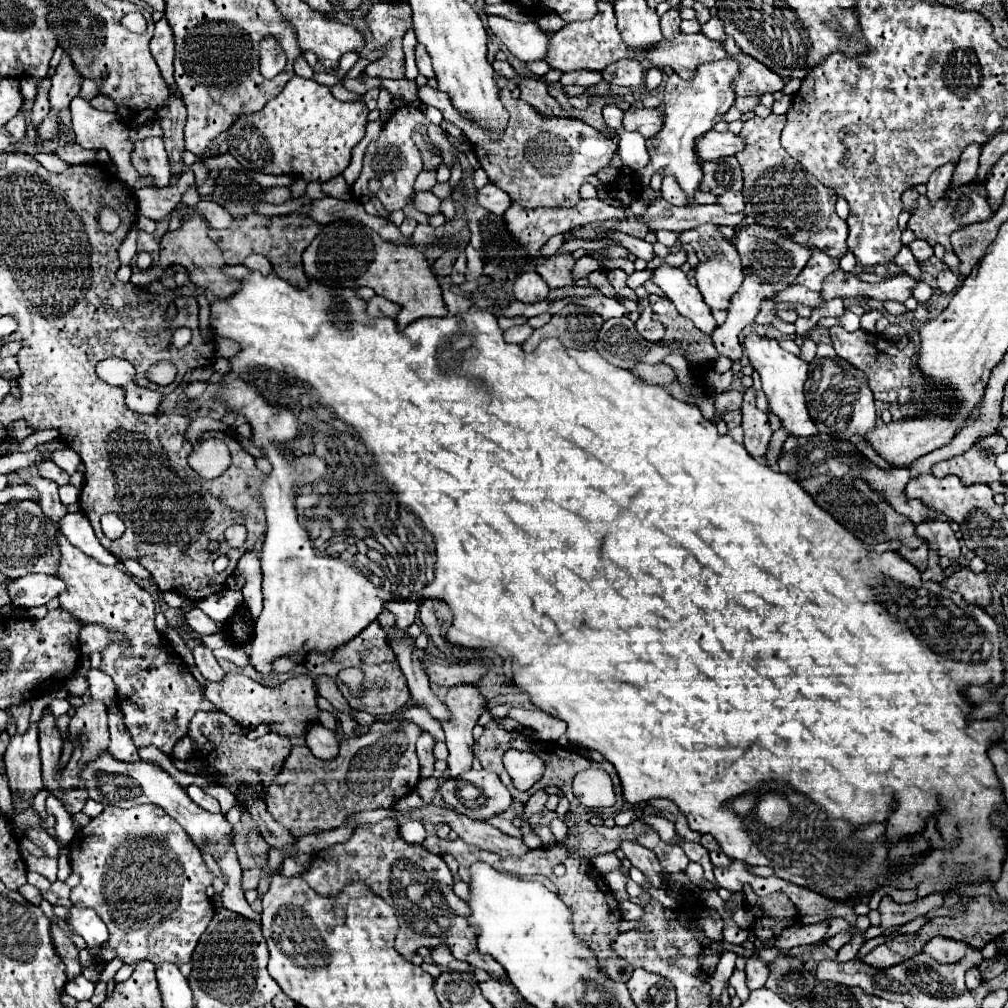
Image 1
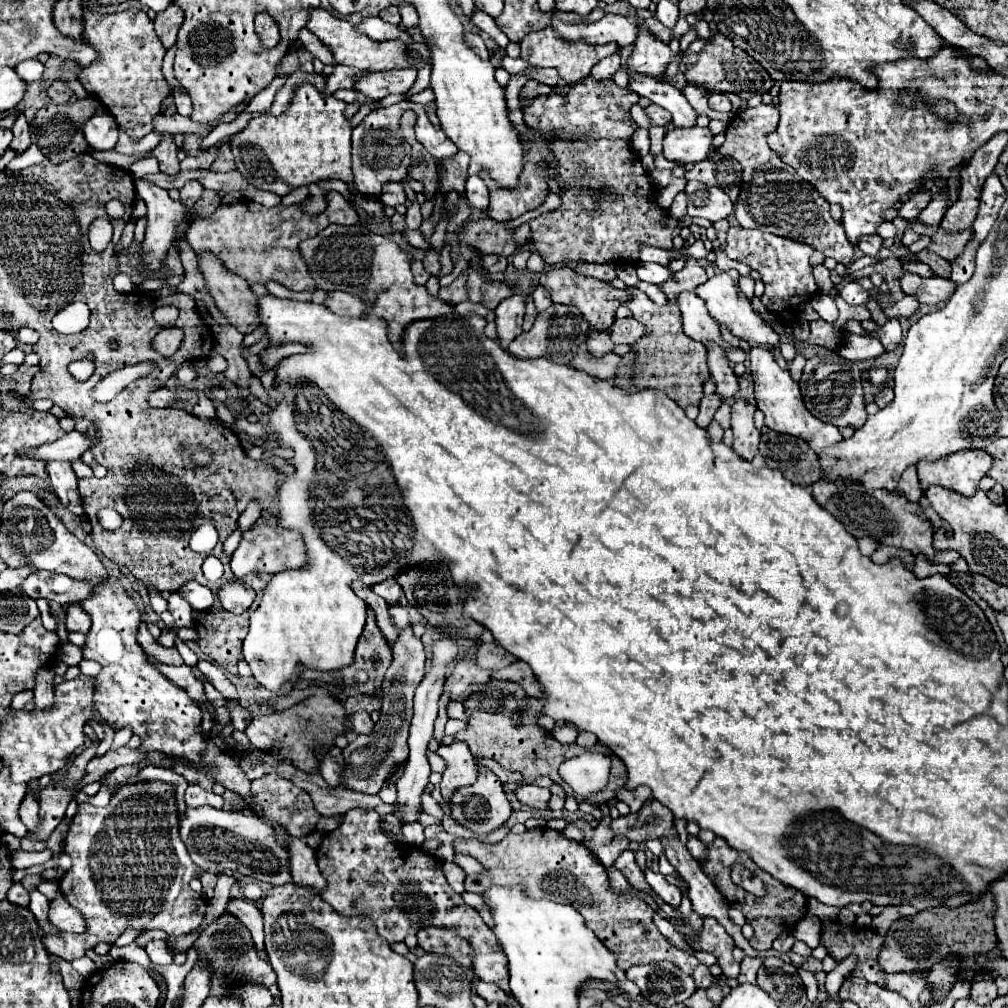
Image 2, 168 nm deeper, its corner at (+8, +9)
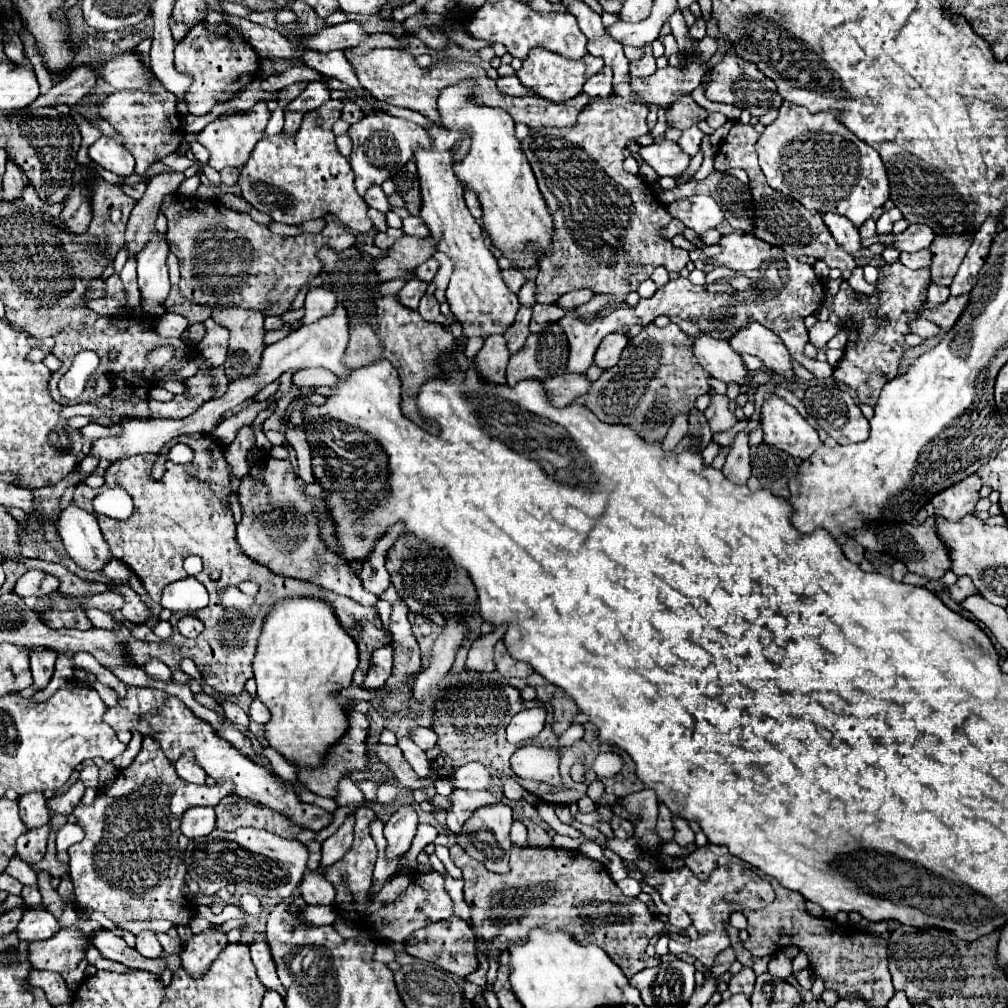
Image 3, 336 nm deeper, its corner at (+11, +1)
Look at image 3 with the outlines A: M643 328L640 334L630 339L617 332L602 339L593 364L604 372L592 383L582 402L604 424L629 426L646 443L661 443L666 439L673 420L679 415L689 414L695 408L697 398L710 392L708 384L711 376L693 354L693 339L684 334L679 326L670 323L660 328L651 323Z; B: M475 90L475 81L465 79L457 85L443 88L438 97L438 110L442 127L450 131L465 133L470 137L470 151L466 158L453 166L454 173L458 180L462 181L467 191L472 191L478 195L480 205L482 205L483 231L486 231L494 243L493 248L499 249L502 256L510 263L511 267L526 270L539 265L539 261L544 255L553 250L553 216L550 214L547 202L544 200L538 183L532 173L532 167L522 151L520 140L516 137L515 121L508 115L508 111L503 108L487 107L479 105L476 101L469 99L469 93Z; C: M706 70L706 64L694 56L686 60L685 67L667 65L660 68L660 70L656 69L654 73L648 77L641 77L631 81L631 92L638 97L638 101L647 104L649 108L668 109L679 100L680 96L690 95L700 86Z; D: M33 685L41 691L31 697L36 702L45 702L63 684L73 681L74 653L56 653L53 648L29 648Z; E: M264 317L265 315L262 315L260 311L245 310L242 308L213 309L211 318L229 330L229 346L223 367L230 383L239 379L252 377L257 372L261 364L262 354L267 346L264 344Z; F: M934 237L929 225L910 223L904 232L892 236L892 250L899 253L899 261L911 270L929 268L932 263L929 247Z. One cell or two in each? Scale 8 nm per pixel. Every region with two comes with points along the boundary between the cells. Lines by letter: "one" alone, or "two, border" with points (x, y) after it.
A: two, border (629, 339), (623, 347), (617, 362), (604, 371)
B: one
C: one
D: two, border (58, 653), (51, 677), (41, 689)
E: one
F: two, border (928, 248), (913, 251), (899, 253)

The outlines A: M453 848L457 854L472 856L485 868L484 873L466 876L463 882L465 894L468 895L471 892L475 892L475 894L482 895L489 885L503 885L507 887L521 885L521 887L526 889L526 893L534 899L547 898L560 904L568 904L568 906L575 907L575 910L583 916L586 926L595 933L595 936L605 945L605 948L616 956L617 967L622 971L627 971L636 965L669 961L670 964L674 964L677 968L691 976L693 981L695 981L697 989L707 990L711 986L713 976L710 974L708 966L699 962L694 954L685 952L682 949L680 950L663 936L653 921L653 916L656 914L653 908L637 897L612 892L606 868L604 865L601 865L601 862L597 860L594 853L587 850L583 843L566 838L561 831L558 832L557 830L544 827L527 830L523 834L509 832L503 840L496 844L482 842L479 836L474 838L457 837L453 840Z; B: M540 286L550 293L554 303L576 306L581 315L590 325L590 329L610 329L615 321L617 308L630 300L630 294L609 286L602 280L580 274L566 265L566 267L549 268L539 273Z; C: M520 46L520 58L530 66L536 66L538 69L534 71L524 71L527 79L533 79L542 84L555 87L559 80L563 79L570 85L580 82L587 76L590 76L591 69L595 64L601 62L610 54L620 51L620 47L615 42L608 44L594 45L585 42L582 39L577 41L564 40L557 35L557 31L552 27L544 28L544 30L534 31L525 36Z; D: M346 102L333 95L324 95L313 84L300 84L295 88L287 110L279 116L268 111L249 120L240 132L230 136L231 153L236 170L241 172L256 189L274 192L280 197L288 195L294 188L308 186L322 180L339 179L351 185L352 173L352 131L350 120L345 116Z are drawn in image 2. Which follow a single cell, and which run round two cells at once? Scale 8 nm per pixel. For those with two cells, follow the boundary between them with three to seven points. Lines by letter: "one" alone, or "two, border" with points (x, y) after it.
A: one
B: one
C: two, border (538, 67), (554, 67), (561, 78)
D: one

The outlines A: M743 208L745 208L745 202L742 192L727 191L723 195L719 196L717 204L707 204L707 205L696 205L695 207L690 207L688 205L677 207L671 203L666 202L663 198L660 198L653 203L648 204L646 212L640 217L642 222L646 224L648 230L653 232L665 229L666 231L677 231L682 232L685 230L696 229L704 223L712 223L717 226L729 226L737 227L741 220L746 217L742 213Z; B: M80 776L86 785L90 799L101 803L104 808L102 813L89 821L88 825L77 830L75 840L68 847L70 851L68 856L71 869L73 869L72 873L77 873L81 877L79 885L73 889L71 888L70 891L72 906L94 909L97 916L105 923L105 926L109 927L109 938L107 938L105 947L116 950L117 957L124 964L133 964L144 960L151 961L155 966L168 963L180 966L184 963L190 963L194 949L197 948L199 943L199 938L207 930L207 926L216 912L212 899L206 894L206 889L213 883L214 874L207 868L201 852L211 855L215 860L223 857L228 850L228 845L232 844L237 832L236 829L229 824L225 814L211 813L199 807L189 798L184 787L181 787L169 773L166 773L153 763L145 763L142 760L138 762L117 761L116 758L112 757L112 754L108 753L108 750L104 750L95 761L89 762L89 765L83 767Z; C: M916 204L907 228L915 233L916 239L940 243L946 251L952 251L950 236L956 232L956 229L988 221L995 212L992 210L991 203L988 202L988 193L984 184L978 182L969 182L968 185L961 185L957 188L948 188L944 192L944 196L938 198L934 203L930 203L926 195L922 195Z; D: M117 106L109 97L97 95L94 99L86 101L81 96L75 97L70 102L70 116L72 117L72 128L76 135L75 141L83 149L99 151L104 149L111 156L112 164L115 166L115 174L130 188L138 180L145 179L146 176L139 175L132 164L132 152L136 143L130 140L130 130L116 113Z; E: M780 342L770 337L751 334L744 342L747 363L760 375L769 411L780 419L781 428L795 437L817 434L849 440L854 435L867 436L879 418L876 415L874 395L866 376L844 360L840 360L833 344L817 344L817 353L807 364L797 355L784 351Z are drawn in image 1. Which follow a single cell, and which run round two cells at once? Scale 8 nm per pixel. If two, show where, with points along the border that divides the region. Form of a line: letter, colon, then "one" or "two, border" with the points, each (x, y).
A: two, border (717, 204), (726, 212), (741, 212)
B: two, border (104, 806), (129, 807), (141, 803), (158, 804), (180, 826), (200, 852)
C: one
D: two, border (90, 102), (95, 108), (115, 112)
E: two, border (808, 364), (808, 374), (803, 385), (803, 392), (807, 412), (818, 433)

